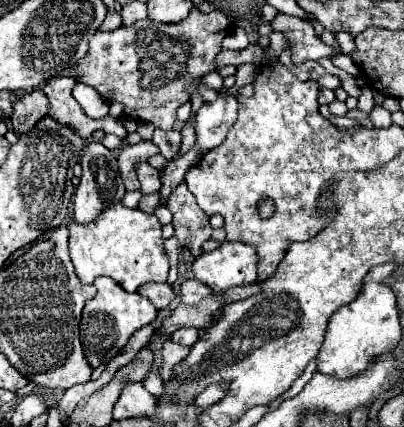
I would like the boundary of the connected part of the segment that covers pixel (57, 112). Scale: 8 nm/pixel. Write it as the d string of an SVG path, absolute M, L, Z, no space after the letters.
M60 76L60 78L52 78L48 82L42 82L38 86L50 102L48 116L56 118L56 122L60 122L62 126L72 128L82 138L88 138L92 134L92 130L104 130L106 134L116 134L120 138L126 138L128 132L126 132L120 118L104 116L100 120L92 120L92 118L86 116L82 106L72 96L72 88L76 84L78 82L74 78Z

